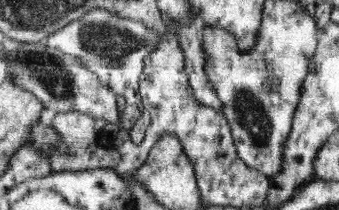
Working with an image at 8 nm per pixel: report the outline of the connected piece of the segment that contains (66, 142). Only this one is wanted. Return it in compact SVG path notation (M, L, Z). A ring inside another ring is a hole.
M56 113L51 120L51 126L61 136L61 139L59 139L61 143L53 147L55 148L55 153L53 153L53 159L51 159L52 171L85 171L97 168L114 169L121 160L121 155L116 149L101 149L101 153L97 153L95 149L89 149L89 137L93 137L93 133L103 132L107 123L106 119L97 119L86 114Z

